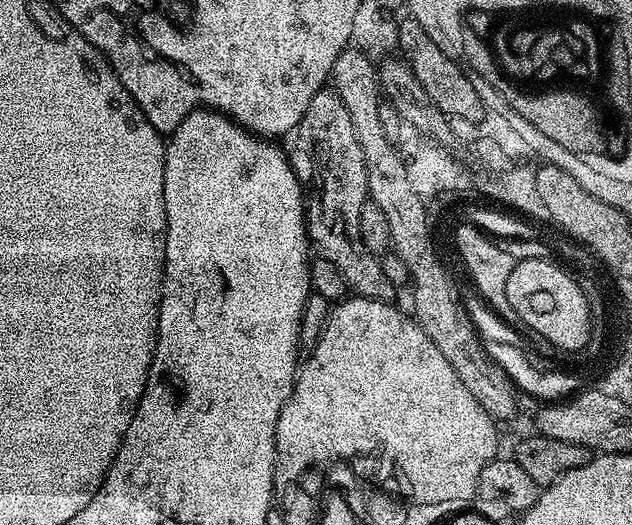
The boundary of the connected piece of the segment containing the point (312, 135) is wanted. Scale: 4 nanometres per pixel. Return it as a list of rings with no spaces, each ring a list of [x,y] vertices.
[[[321,90],[310,98],[306,114],[302,114],[298,126],[286,137],[286,155],[306,193],[304,223],[308,225],[308,242],[315,255],[334,262],[355,295],[395,301],[398,289],[386,278],[386,270],[380,265],[381,257],[362,242],[362,206],[370,200],[366,158],[358,144],[354,122],[350,122],[350,110],[346,110],[336,91]]]

